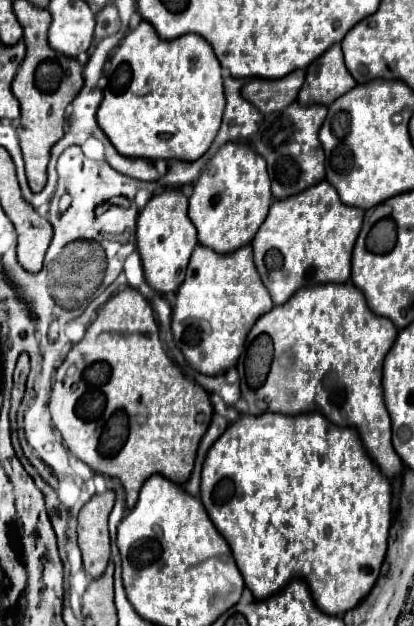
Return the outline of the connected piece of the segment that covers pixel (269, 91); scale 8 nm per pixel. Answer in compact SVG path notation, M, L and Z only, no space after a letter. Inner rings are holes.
M295 70L283 78L267 80L267 78L251 78L241 88L243 98L247 98L259 112L269 114L283 110L283 106L289 106L293 100L297 100L297 94L303 86L305 72Z

